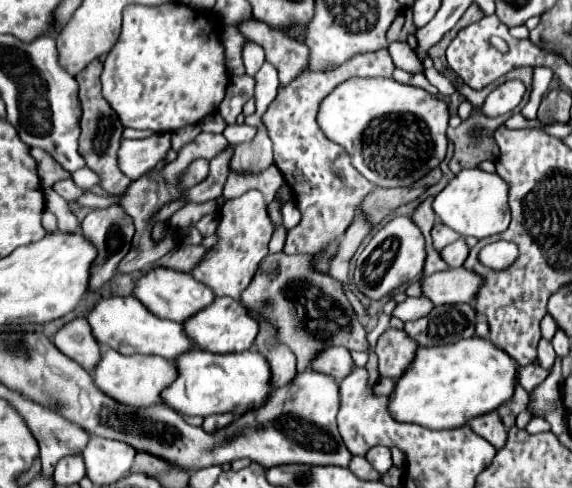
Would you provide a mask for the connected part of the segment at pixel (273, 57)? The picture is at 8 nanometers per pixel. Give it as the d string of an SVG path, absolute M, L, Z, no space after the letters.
M249 20L249 22L241 24L239 30L251 42L259 44L265 50L267 60L279 70L281 86L289 84L303 70L307 70L307 60L309 60L307 44L295 42L285 32L273 30L259 20Z

